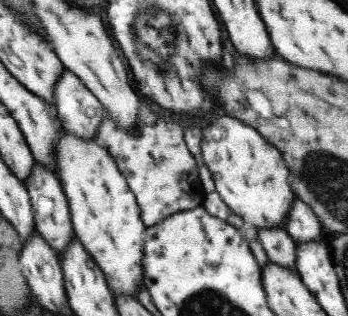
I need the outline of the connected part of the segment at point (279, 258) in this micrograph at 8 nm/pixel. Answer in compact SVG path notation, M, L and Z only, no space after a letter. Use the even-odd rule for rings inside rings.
M263 227L257 230L267 260L283 267L297 271L295 268L295 243L284 227Z

